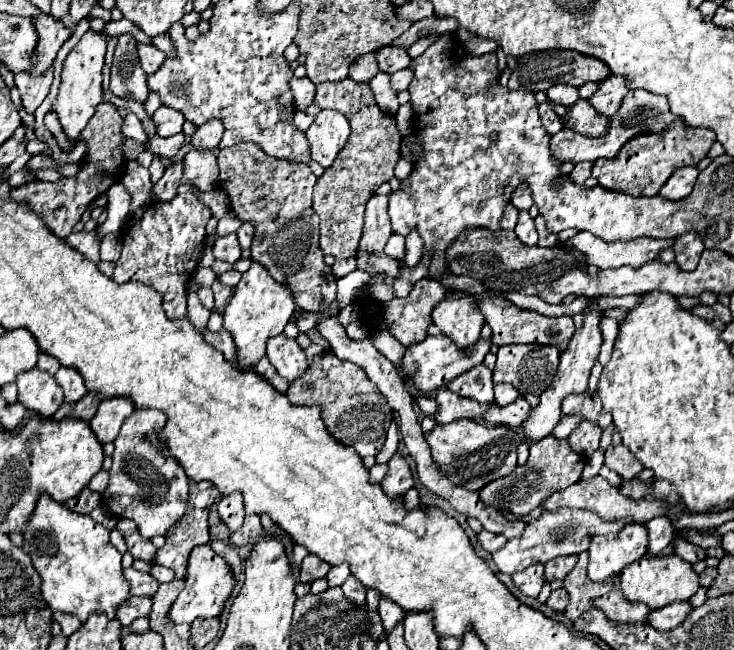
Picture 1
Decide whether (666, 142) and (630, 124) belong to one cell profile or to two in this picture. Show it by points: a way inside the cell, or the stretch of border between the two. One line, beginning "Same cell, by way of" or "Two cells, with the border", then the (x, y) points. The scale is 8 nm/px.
Two cells, with the border (594, 163), (599, 159), (616, 159), (620, 150), (630, 140), (636, 139), (636, 136), (659, 135), (659, 133), (668, 131), (675, 123), (682, 122)

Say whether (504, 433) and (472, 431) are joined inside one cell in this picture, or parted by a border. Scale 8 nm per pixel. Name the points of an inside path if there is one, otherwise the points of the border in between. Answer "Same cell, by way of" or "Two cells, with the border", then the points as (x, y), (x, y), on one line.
Same cell, by way of (488, 437)

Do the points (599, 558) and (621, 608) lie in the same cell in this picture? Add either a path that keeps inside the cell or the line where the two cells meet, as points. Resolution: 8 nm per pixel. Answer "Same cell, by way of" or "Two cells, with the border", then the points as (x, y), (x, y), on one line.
Two cells, with the border (587, 551), (587, 553), (589, 554), (587, 575), (594, 582), (602, 582), (602, 580), (605, 580), (606, 578), (609, 578), (612, 575), (619, 574)

